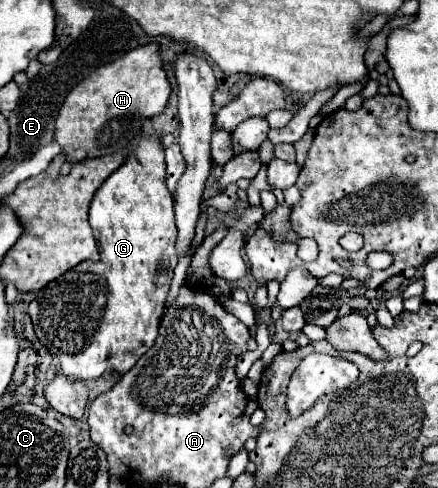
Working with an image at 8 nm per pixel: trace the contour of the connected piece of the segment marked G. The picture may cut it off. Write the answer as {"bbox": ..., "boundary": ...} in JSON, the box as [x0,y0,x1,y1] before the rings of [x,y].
{"bbox":[29,135,177,379],"boundary":[[[161,135],[139,137],[125,165],[97,189],[89,223],[99,243],[101,259],[69,269],[35,293],[29,315],[39,341],[59,359],[71,379],[97,379],[107,369],[125,373],[149,351],[157,337],[159,317],[177,265],[173,195],[165,185]]]}

